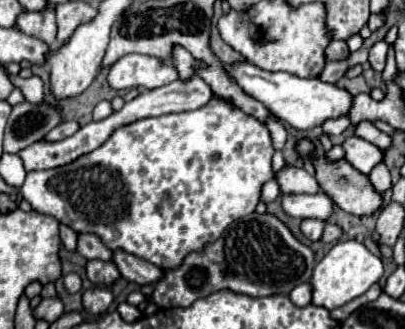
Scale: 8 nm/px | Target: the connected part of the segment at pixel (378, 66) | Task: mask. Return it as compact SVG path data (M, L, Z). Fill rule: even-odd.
M377 41L371 49L369 49L369 63L375 71L383 71L385 67L385 57L387 57L389 45L385 41Z

